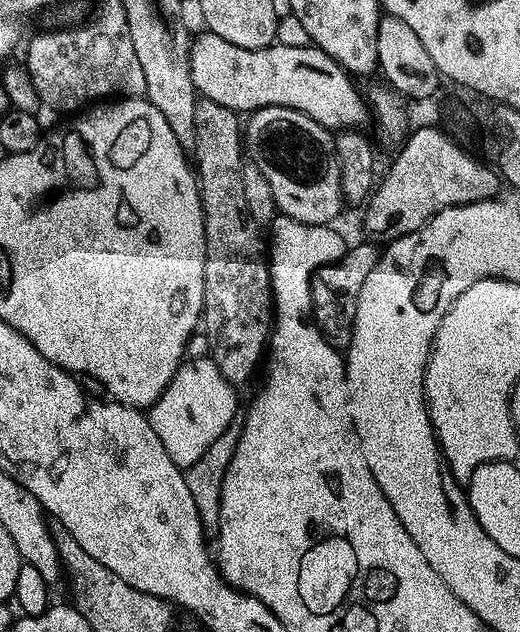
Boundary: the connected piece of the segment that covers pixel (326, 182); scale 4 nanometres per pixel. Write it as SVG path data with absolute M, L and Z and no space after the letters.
M264 106L247 115L242 126L242 146L251 165L266 176L276 209L283 217L293 218L307 226L335 223L344 197L333 131L297 110Z

